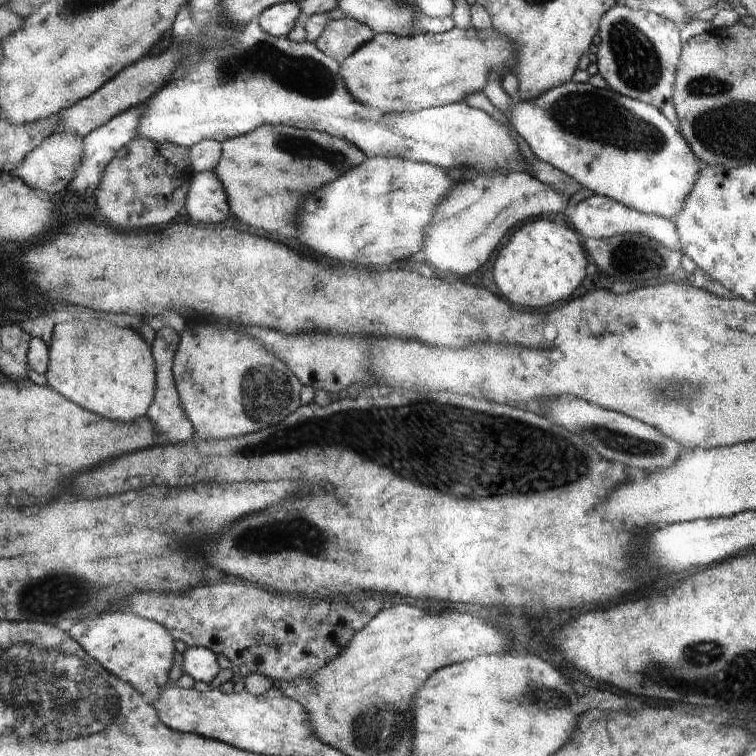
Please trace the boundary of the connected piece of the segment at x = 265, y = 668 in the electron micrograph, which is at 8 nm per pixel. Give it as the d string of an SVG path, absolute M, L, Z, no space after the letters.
M222 582L212 586L196 586L186 594L158 594L156 592L140 592L132 594L114 604L114 611L136 613L166 626L173 631L174 638L182 640L187 647L204 647L215 655L224 654L234 667L245 665L250 673L257 672L271 681L288 681L296 678L310 678L314 672L320 672L328 662L336 658L340 648L370 620L380 612L380 600L364 598L356 602L328 602L326 600L310 600L310 598L292 598L268 594L266 590L240 584L240 582Z

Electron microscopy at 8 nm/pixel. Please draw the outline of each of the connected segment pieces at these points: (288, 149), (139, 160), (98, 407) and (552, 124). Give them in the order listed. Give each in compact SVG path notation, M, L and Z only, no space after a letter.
M262 125L253 133L229 138L221 144L222 158L214 172L224 186L230 212L244 224L254 228L264 228L270 234L276 234L284 228L290 228L290 230L294 228L294 212L298 210L304 198L296 194L308 194L310 190L322 186L324 182L332 182L332 178L346 174L348 170L352 170L354 166L366 160L362 150L346 139L317 130L300 130L300 128L286 125Z
M140 136L120 150L108 166L99 188L97 204L104 216L122 230L166 226L184 212L182 208L186 208L186 192L192 184L193 175L189 149Z
M74 320L60 324L56 328L54 342L51 346L51 365L47 372L48 384L70 398L72 402L88 408L90 412L96 412L110 420L124 422L138 422L142 418L149 416L149 410L156 401L156 390L158 376L158 366L152 354L150 344L136 334L134 330L120 328L114 322L104 322L104 320Z
M566 82L566 84L555 86L548 92L541 94L539 98L534 98L534 100L514 100L512 102L512 108L503 114L508 118L510 126L517 130L517 133L524 138L526 144L530 146L530 149L536 154L538 159L565 172L582 187L592 190L594 194L611 198L616 202L622 203L624 206L638 210L638 212L660 215L667 219L676 218L685 209L686 201L693 192L698 178L701 177L701 160L693 153L693 149L689 146L688 140L681 134L679 128L675 127L669 118L661 113L661 110L658 110L657 107L651 104L646 104L645 102L628 98L623 94L618 94L617 91L613 91L608 87L599 89L598 87L590 85L588 82Z

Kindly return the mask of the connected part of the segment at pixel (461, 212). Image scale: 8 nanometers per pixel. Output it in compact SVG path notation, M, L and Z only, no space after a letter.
M492 170L492 172L488 172L488 174L484 174L484 172L478 173L472 180L462 180L458 186L454 186L454 190L450 190L450 194L444 198L444 202L434 210L433 220L430 220L430 226L426 226L426 238L424 238L424 242L422 242L422 250L416 254L416 258L410 258L410 260L416 260L416 262L422 262L422 260L424 260L428 266L432 266L432 268L436 268L436 270L440 270L440 272L444 272L444 274L450 274L450 272L452 272L454 276L468 276L468 274L476 272L476 270L492 256L492 252L500 246L498 240L500 240L502 236L506 236L508 230L512 230L512 228L514 228L516 224L520 224L520 222L526 222L526 220L532 220L532 218L540 219L540 216L544 216L544 214L548 216L562 215L564 209L568 206L568 200L569 198L562 196L560 192L556 192L552 186L548 186L548 184L543 183L528 172L502 172L502 170Z

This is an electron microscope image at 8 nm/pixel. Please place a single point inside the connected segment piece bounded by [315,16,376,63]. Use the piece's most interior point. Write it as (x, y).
(341, 37)

